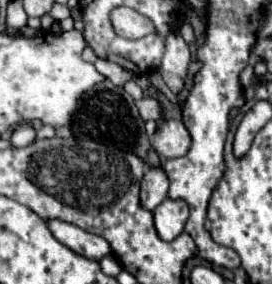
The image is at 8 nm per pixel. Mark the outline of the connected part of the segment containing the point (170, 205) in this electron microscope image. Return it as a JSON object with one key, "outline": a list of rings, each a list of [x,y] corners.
{"outline":[[[165,199],[155,211],[153,211],[153,219],[155,219],[155,229],[159,231],[161,239],[175,239],[175,235],[179,235],[185,227],[185,221],[189,217],[189,207],[183,199]]]}

